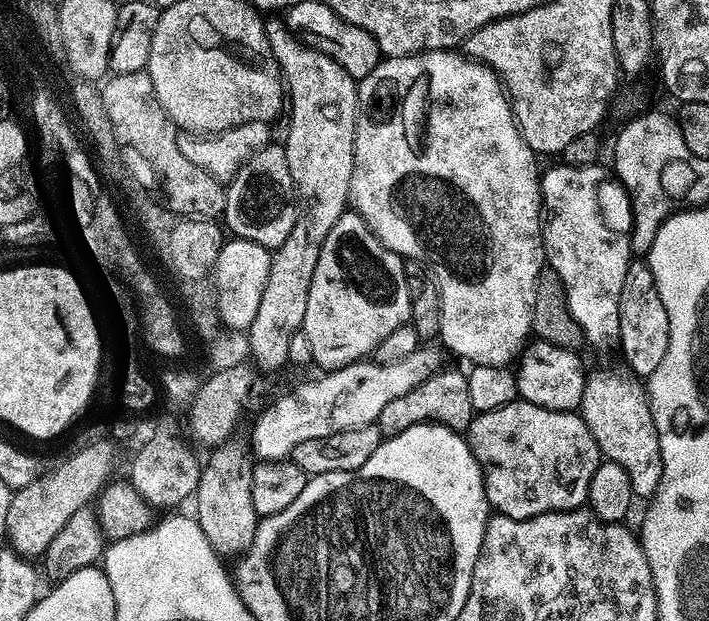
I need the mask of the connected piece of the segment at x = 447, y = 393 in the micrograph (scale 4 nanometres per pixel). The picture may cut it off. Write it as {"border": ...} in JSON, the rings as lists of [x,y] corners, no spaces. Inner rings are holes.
{"border":[[[441,370],[414,390],[402,394],[402,398],[394,398],[394,402],[388,403],[382,409],[378,427],[385,437],[397,436],[410,430],[410,426],[419,424],[441,424],[464,434],[468,431],[473,415],[467,375],[463,371],[460,373]]]}

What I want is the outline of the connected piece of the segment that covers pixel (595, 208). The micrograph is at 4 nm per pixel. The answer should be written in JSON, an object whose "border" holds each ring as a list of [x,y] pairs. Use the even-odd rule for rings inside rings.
{"border":[[[557,162],[543,173],[540,185],[546,213],[542,235],[547,267],[562,278],[570,314],[582,326],[585,341],[596,348],[620,339],[619,299],[627,268],[634,259],[631,239],[611,228],[600,213],[600,183],[604,180],[600,167],[599,163],[570,166]]]}

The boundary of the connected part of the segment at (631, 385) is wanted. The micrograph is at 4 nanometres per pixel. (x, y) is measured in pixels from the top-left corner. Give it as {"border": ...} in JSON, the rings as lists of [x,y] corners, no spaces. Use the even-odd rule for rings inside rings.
{"border":[[[600,368],[597,372],[589,371],[584,381],[584,397],[578,409],[586,426],[590,426],[590,434],[594,434],[594,442],[598,442],[600,455],[604,460],[613,460],[626,474],[630,474],[633,497],[651,498],[658,490],[662,478],[662,454],[656,433],[656,423],[648,405],[648,394],[641,377],[628,370],[615,372],[612,368]]]}

